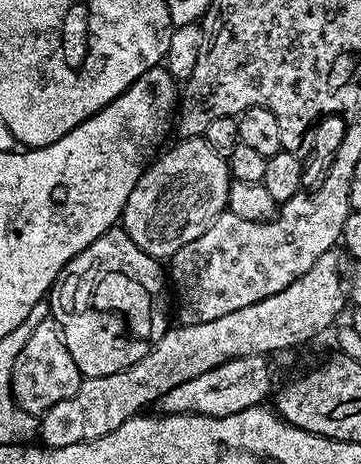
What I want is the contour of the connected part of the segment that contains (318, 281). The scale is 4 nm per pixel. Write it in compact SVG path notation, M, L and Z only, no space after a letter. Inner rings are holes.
M331 253L322 255L313 265L313 269L297 277L297 281L293 281L281 293L273 293L273 297L265 297L253 305L245 305L245 309L225 313L225 317L217 317L217 321L205 321L201 325L184 323L168 326L161 341L157 341L153 349L145 353L145 357L141 357L141 361L129 365L129 369L109 373L109 377L84 379L73 397L57 401L57 405L53 405L53 409L49 409L39 419L38 438L42 446L64 447L97 441L113 433L113 429L121 429L127 419L134 419L144 409L150 408L147 407L150 403L151 406L158 404L160 397L169 393L169 389L174 389L185 381L193 381L193 377L201 377L201 373L209 373L209 369L225 361L246 355L270 356L271 351L287 351L290 347L299 347L302 343L317 338L322 331L330 332L336 326L335 318L343 311L343 299L345 303L345 287L343 291L343 283L339 280L339 263L333 256Z

